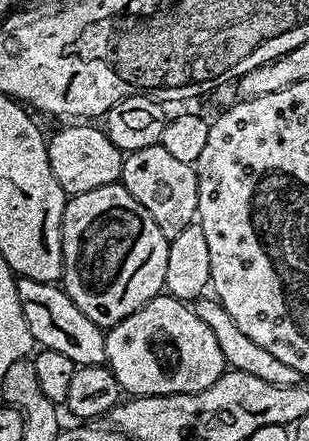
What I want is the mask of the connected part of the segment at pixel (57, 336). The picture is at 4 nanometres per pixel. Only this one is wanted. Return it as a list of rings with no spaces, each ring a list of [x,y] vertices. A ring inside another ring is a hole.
[[[18,277],[18,294],[28,331],[32,331],[35,342],[41,348],[60,351],[68,355],[75,367],[80,365],[106,365],[106,333],[103,326],[92,323],[66,293],[65,288],[45,281],[33,281]]]

